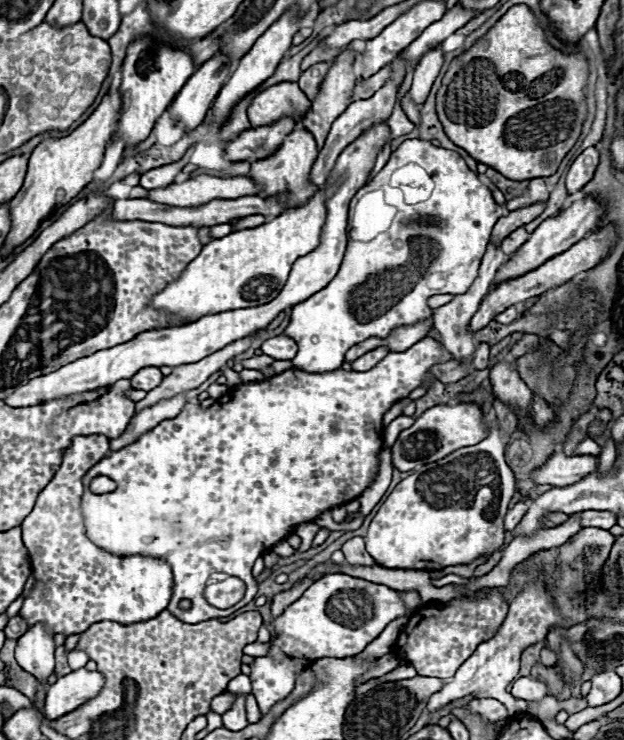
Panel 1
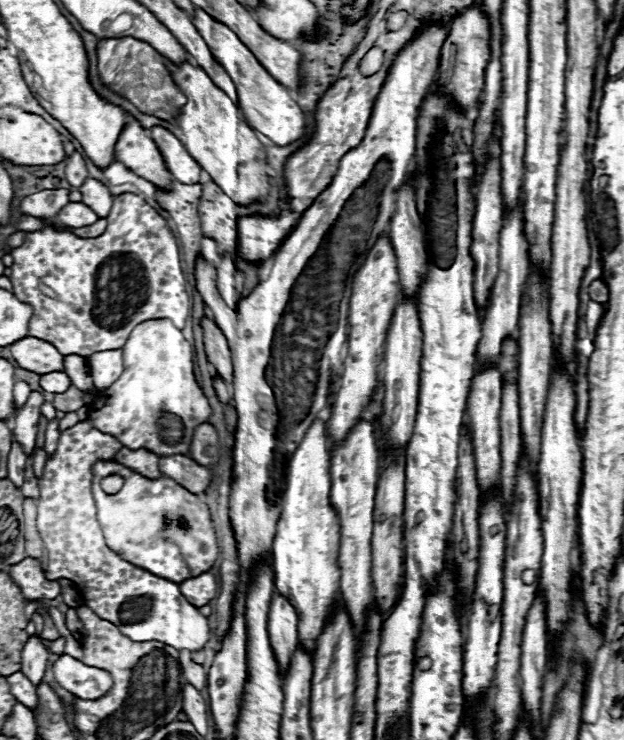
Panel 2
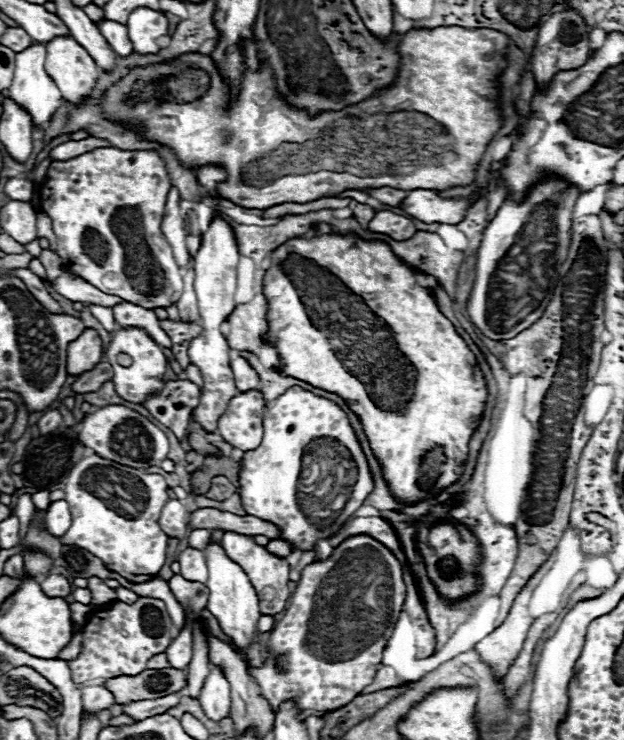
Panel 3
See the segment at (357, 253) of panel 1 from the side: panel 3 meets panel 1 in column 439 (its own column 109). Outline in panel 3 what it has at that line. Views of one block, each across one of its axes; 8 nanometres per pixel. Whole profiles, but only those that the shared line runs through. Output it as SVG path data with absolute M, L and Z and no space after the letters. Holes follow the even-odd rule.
M110 146L96 148L70 160L52 160L44 182L40 184L40 208L50 216L58 238L58 256L74 276L82 276L82 280L106 294L156 310L176 304L182 294L182 270L160 230L168 190L170 176L158 150L120 150Z

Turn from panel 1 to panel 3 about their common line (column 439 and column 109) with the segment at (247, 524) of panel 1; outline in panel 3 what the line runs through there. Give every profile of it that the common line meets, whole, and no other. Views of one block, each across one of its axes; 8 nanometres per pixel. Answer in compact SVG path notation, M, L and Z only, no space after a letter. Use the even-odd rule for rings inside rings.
M118 328L106 348L106 356L108 356L108 362L114 370L114 376L112 376L112 384L114 384L114 390L116 394L126 400L126 402L132 402L132 404L142 404L146 402L148 396L154 396L154 392L158 392L158 388L162 388L164 384L164 372L168 368L168 360L162 352L162 348L144 332L144 330L138 330L138 328ZM118 354L128 354L132 358L132 364L130 368L122 368L118 362L116 362L116 356Z

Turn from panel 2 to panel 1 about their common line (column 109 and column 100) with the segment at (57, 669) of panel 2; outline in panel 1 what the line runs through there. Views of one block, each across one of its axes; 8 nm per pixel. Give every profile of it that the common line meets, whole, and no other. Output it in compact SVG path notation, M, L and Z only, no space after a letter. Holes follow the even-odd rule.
M74 670L62 678L58 678L46 694L46 706L44 716L46 720L56 720L64 716L66 712L72 712L98 696L98 692L104 688L106 678L98 670Z

